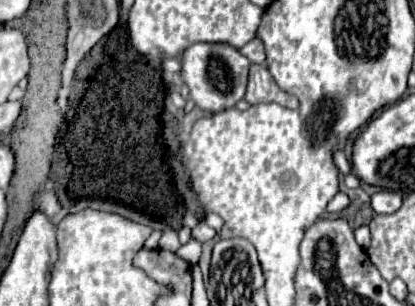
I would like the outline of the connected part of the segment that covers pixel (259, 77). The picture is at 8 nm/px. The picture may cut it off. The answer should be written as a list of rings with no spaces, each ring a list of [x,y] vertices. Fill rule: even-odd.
[[[251,64],[249,68],[249,84],[245,100],[249,104],[263,104],[263,102],[275,102],[285,108],[297,108],[299,102],[293,94],[281,90],[273,76],[269,74],[267,66],[263,64]]]

